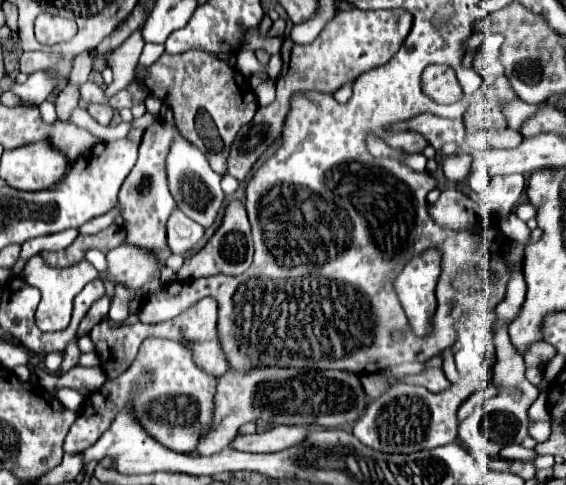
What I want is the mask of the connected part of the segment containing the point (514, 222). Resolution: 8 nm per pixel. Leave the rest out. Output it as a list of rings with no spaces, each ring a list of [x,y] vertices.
[[[514,212],[508,214],[506,218],[500,218],[500,230],[510,238],[520,242],[522,246],[530,244],[530,230],[526,226],[526,222],[522,222]]]

